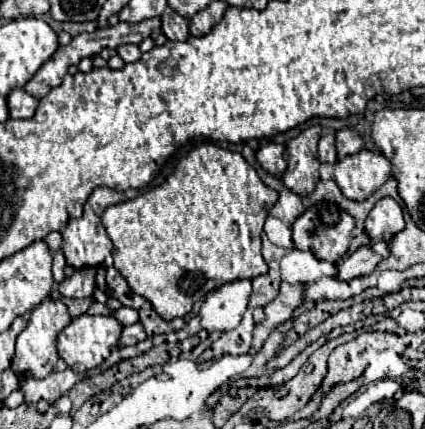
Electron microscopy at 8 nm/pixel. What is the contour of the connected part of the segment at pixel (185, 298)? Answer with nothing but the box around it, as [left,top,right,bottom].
[102,143,278,321]

